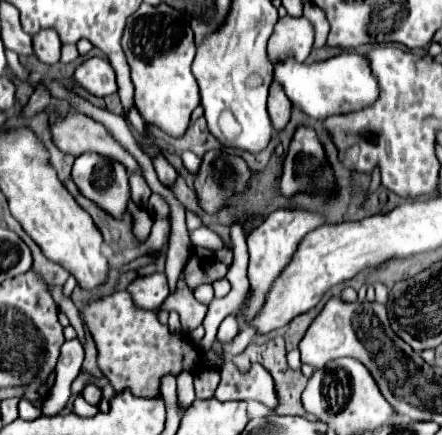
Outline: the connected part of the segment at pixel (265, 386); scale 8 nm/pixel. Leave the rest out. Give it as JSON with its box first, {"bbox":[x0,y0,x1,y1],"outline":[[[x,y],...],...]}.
{"bbox":[214,362,278,408],"outline":[[[232,362],[224,364],[222,382],[214,396],[218,400],[258,400],[268,408],[278,404],[272,376],[260,364],[254,364],[246,374],[238,372]]]}

